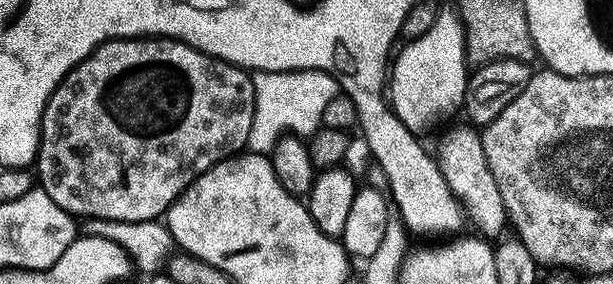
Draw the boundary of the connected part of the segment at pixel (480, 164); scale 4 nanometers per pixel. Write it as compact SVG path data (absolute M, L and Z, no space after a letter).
M472 125L457 126L441 142L441 151L436 151L435 157L441 167L441 172L451 192L461 204L471 226L478 235L486 239L500 239L505 226L510 225L509 213L503 200L503 192L499 192L499 184L495 184L495 176L487 164L485 149L481 143L481 134Z

